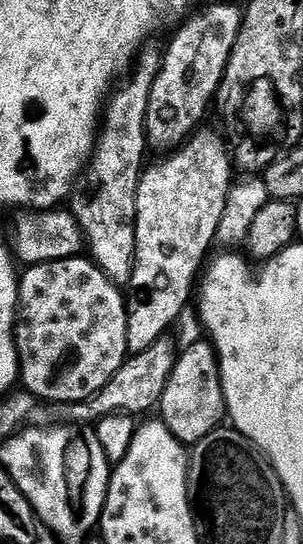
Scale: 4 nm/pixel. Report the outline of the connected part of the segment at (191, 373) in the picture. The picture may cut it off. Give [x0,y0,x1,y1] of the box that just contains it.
[158,340,226,447]

